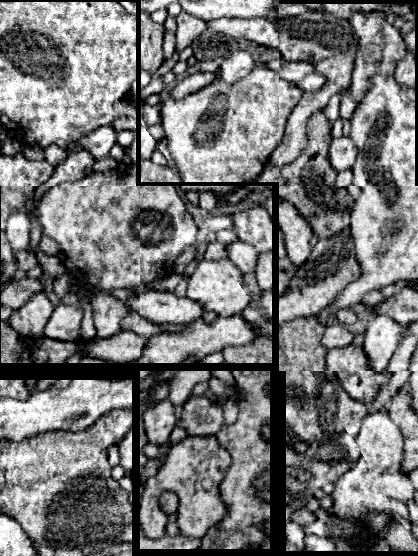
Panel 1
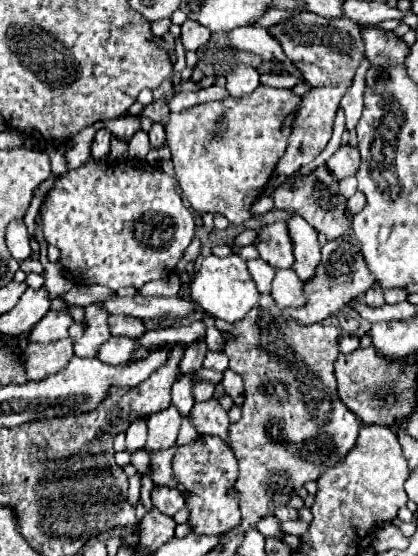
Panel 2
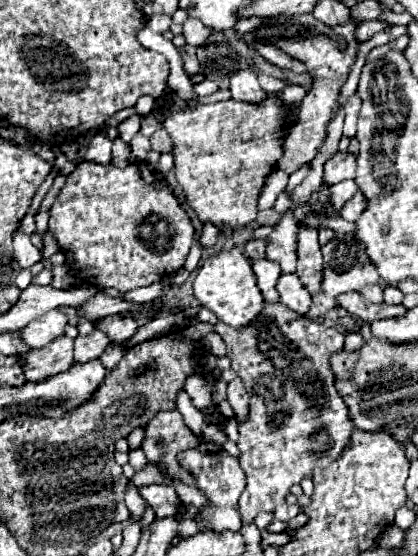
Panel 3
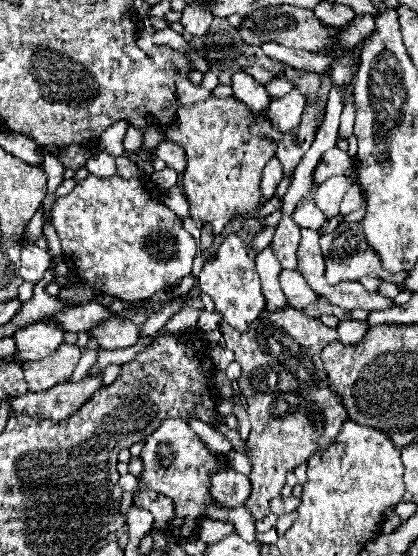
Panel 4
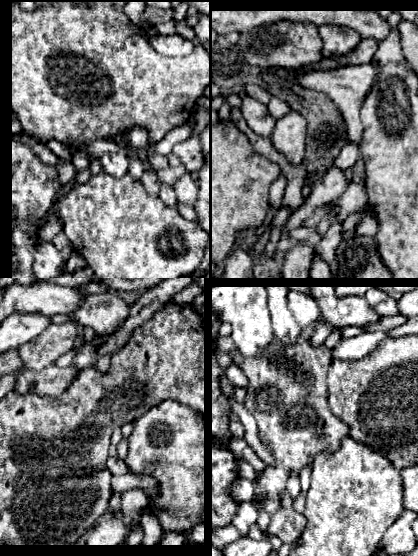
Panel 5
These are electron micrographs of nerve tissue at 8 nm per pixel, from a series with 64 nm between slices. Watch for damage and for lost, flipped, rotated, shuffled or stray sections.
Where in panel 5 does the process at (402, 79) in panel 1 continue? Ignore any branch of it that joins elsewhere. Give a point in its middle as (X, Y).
(417, 47)

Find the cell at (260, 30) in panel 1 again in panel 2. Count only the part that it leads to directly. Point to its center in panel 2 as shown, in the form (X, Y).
(259, 41)

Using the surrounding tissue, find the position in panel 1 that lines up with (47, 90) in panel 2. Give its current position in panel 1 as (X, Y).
(48, 99)

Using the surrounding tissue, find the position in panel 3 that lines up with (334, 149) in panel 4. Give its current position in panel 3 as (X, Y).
(336, 157)

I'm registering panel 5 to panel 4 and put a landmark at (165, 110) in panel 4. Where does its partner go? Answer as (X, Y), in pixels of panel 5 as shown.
(175, 103)

